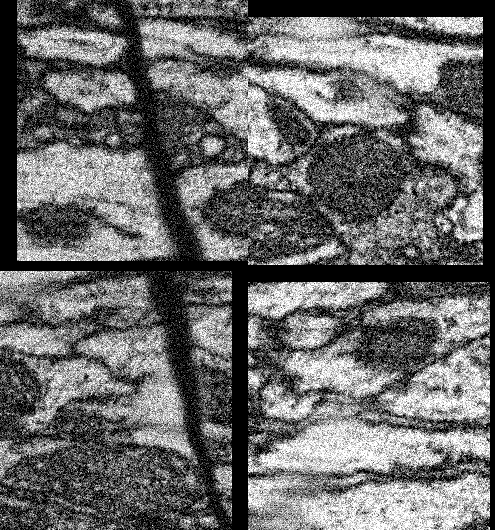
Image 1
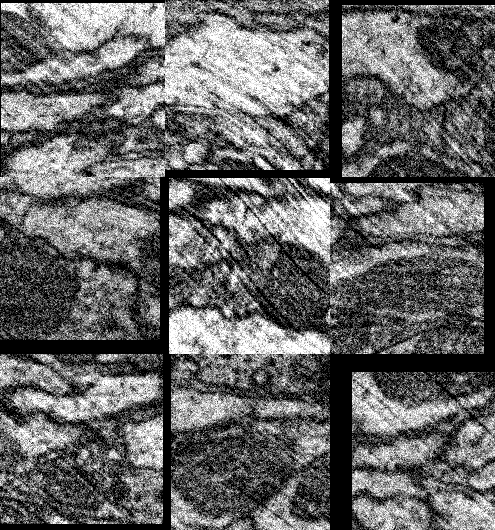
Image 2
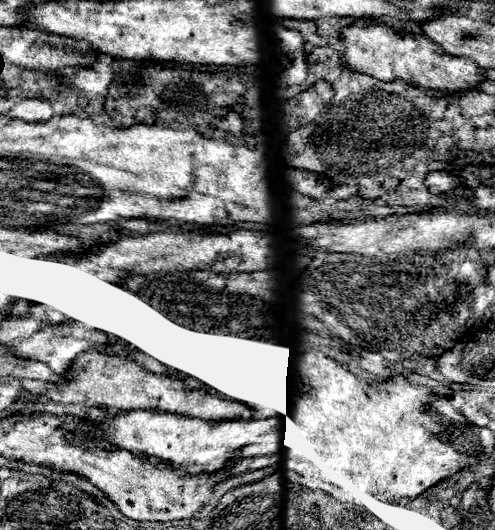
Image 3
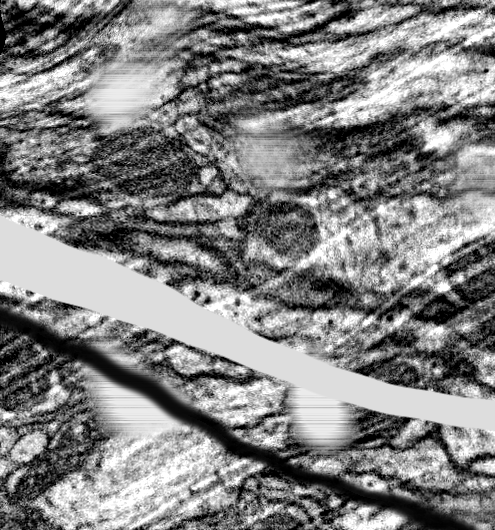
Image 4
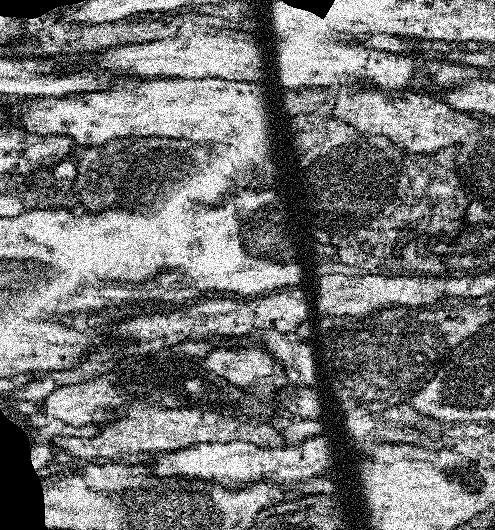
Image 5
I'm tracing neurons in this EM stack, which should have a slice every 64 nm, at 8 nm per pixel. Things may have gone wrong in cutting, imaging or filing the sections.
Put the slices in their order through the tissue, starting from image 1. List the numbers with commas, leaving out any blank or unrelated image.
1, 2, 5, 3, 4

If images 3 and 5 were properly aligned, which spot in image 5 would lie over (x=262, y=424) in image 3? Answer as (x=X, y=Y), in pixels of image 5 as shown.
(x=284, y=449)

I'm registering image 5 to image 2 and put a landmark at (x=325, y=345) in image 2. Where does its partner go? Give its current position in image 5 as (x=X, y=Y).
(x=198, y=216)

